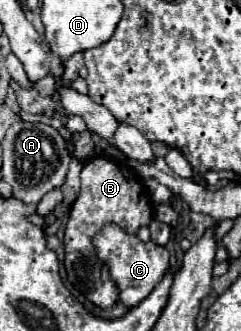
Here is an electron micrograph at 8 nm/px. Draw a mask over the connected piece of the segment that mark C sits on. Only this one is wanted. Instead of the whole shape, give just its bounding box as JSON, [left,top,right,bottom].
[92,224,170,308]

